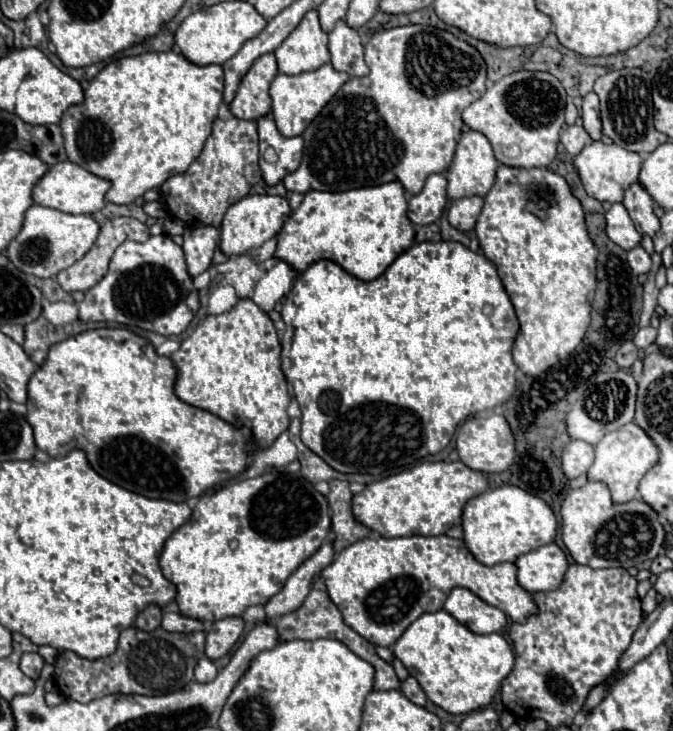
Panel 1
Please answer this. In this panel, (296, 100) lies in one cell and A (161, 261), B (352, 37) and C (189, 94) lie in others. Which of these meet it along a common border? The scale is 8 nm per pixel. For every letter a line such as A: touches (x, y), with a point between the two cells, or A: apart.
A: apart
B: touches (339, 69)
C: apart

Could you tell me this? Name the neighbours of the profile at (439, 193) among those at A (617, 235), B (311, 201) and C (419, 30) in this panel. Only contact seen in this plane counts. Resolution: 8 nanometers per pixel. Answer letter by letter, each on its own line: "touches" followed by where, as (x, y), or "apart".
A: apart
B: touches (407, 213)
C: touches (425, 181)

